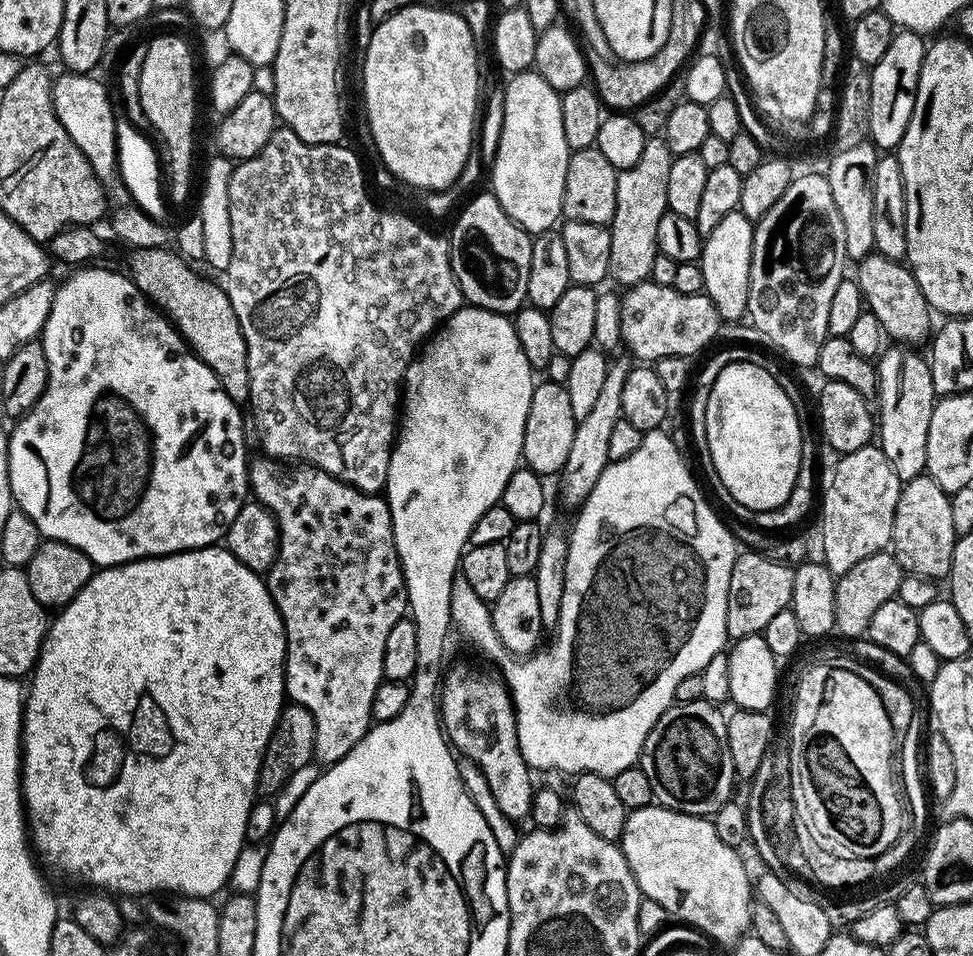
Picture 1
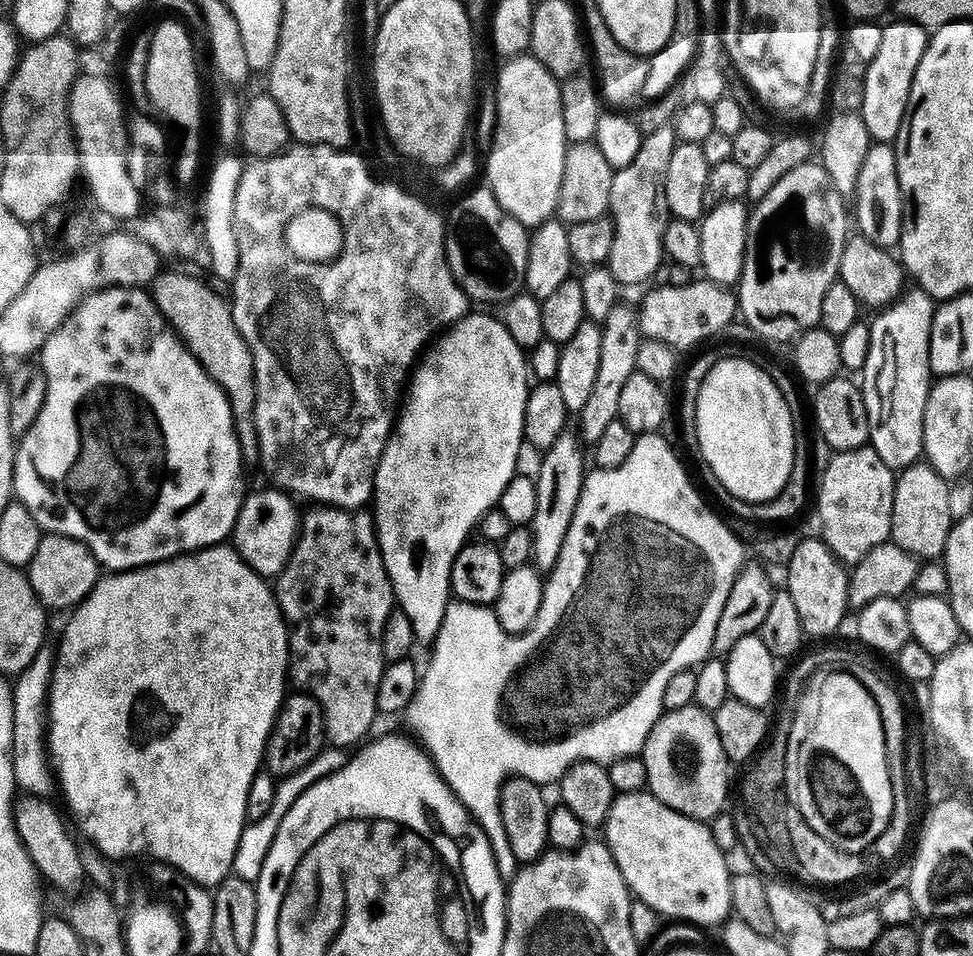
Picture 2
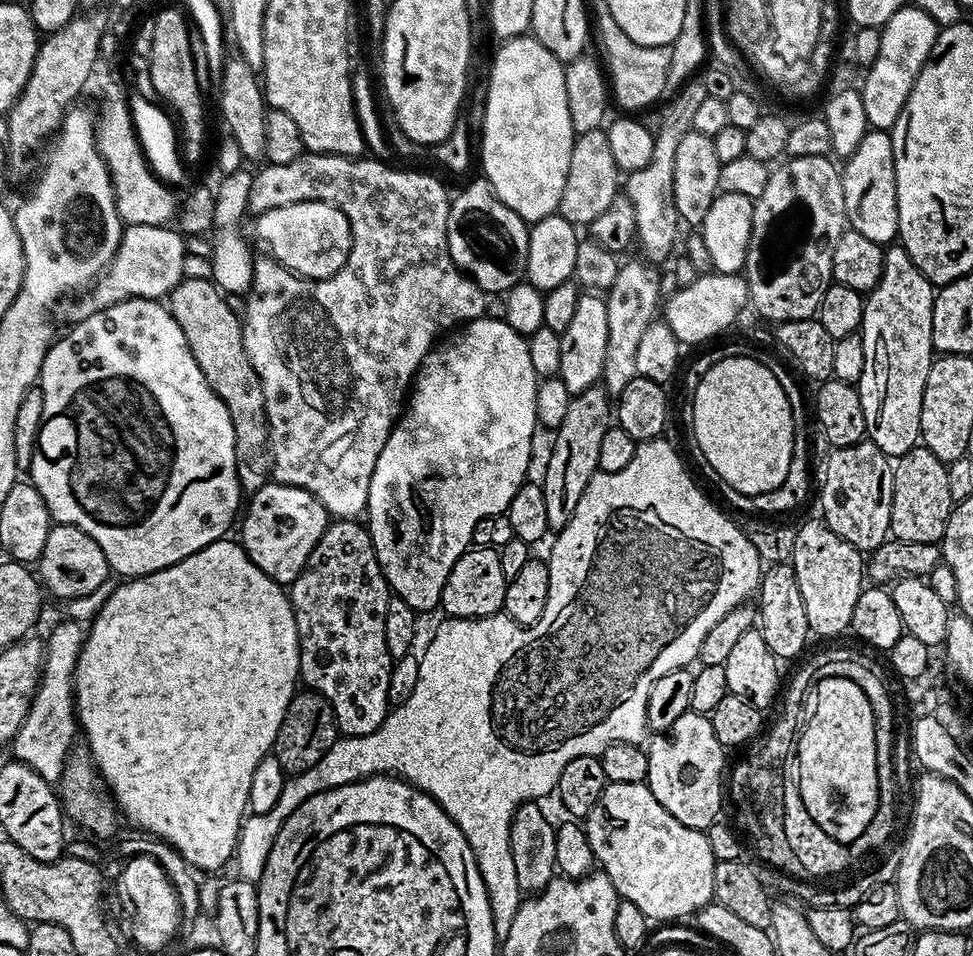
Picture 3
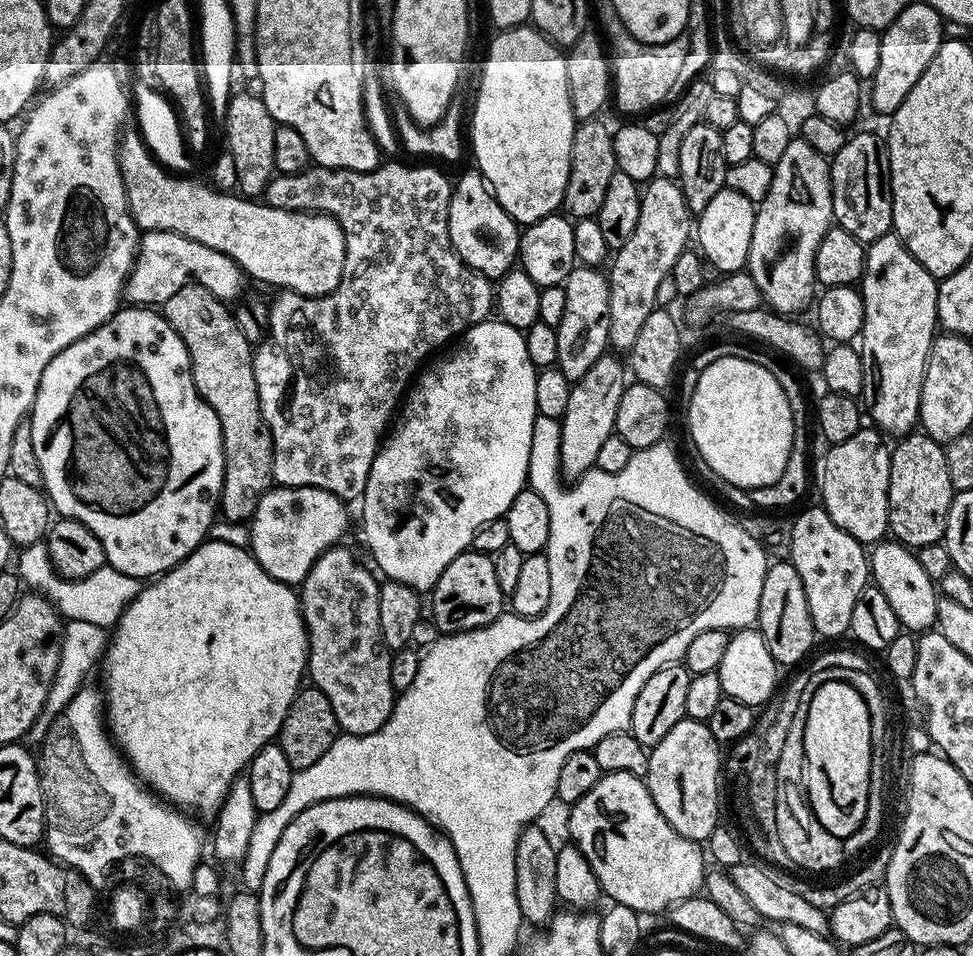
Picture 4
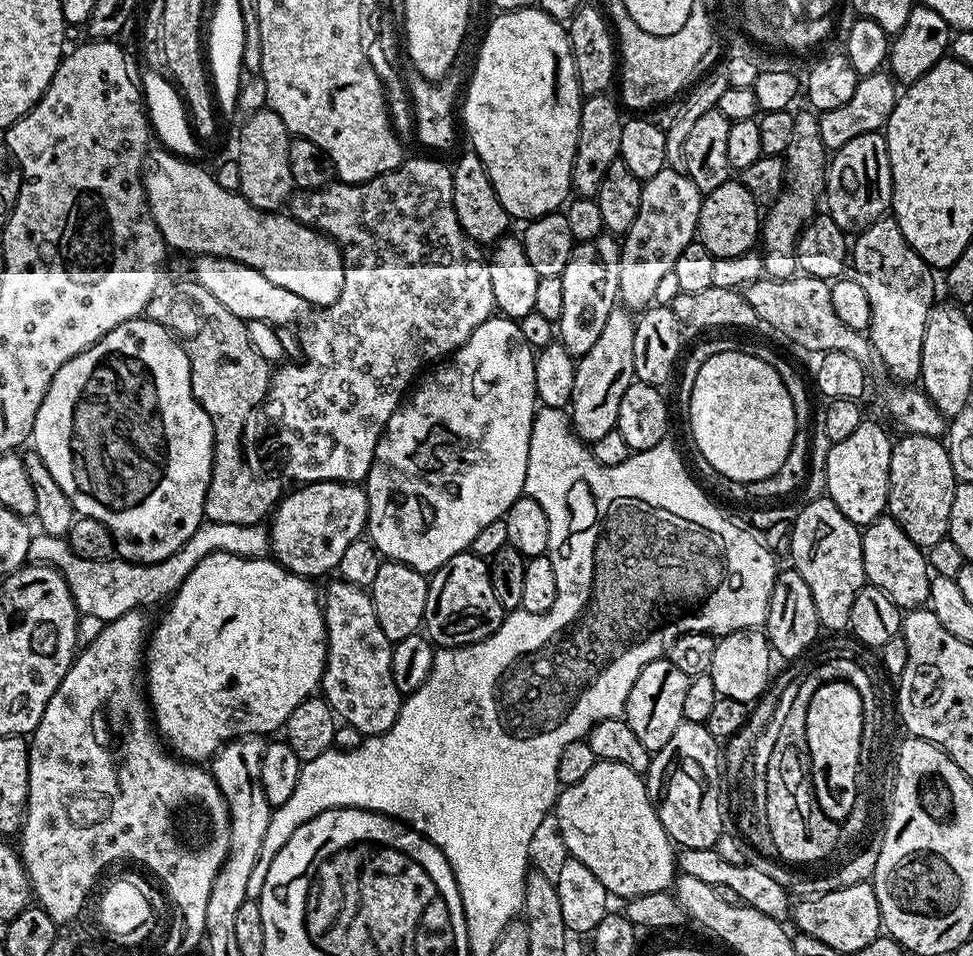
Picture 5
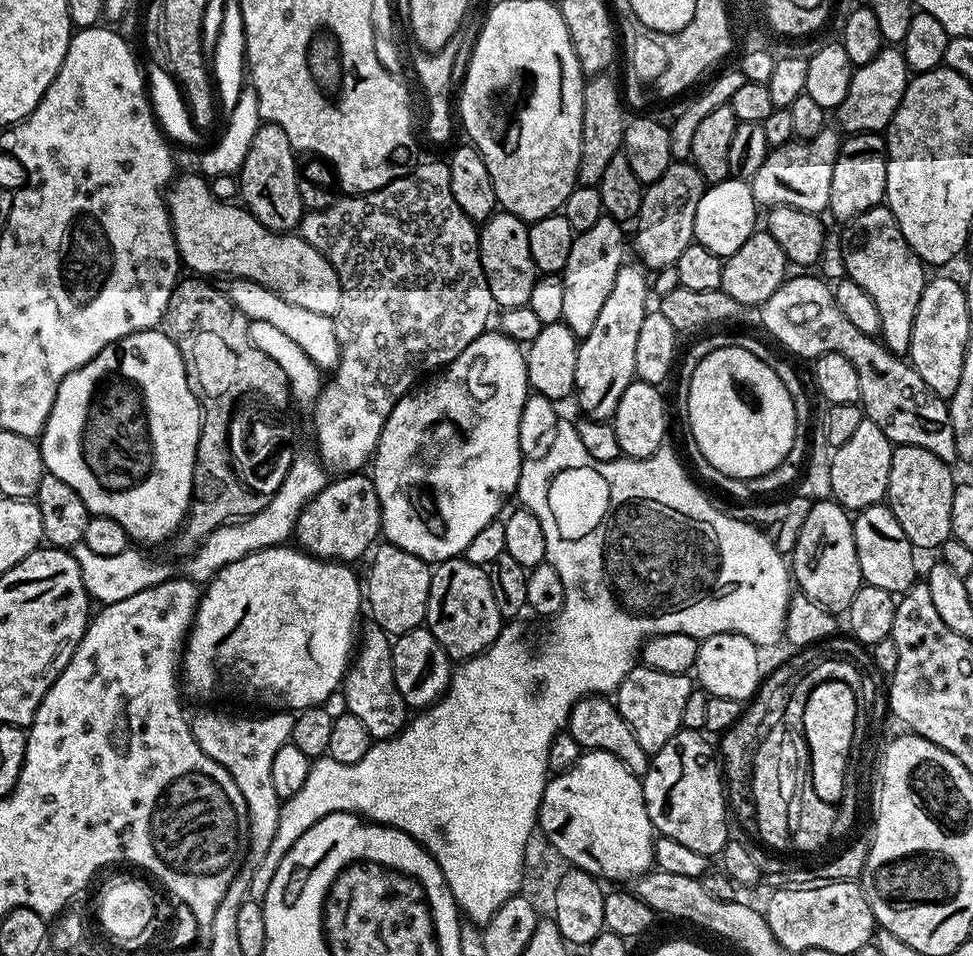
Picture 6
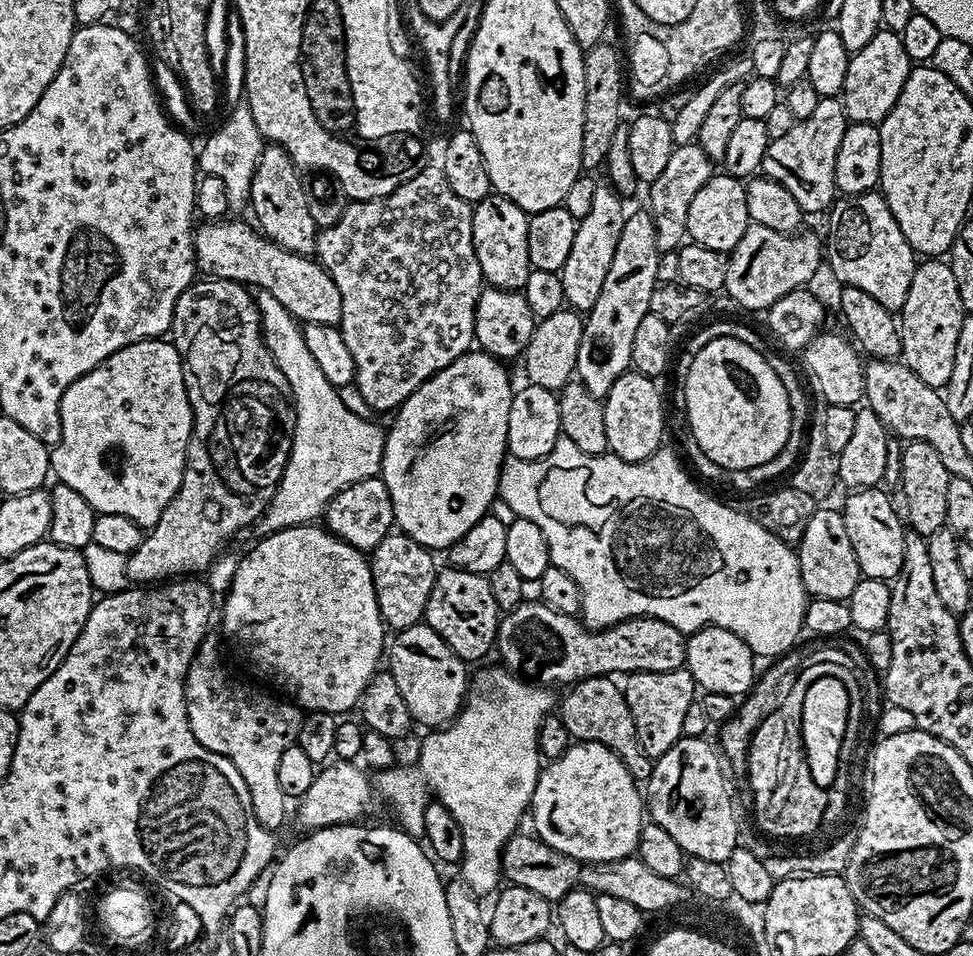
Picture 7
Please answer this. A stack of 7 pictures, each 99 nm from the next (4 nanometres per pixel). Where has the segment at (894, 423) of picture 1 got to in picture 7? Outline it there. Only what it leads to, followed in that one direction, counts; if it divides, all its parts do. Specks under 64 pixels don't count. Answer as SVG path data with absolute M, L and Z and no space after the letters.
M879 191L864 192L861 196L840 198L830 209L832 224L836 229L826 236L826 264L844 286L858 286L858 290L866 290L873 298L878 298L882 306L886 306L893 314L899 313L906 302L906 294L910 294L910 278L914 278L914 270L918 263L917 253L906 242L894 214L890 214L890 206L884 201Z

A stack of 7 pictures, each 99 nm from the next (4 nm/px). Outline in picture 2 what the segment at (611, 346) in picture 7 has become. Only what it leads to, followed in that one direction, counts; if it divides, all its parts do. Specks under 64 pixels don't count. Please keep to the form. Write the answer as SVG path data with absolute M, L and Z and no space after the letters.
M571 431L565 432L556 439L554 446L544 453L544 461L540 464L540 473L535 473L538 490L538 510L534 512L532 529L532 560L541 573L551 573L552 567L562 554L562 544L566 542L566 530L570 530L570 522L576 513L580 491L584 485L586 467L584 468L584 452L581 441Z

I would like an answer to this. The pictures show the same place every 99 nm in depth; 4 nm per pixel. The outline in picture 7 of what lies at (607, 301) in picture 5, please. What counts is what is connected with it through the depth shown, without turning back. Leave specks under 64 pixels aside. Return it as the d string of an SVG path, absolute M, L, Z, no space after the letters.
M598 186L594 190L594 202L586 218L576 225L574 246L570 246L570 254L560 268L564 302L569 309L587 314L598 302L598 294L602 290L602 282L606 282L606 274L610 270L610 262L614 262L614 250L618 250L618 238L622 234L626 215L625 201L612 191L611 187Z

